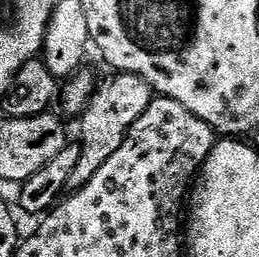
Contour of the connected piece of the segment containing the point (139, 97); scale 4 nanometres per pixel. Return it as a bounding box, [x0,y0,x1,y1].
[67,72,155,193]

